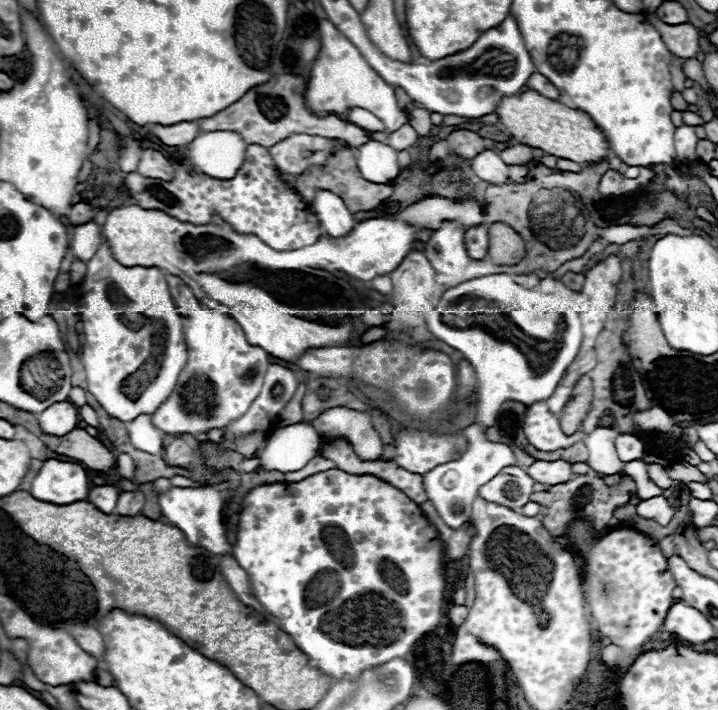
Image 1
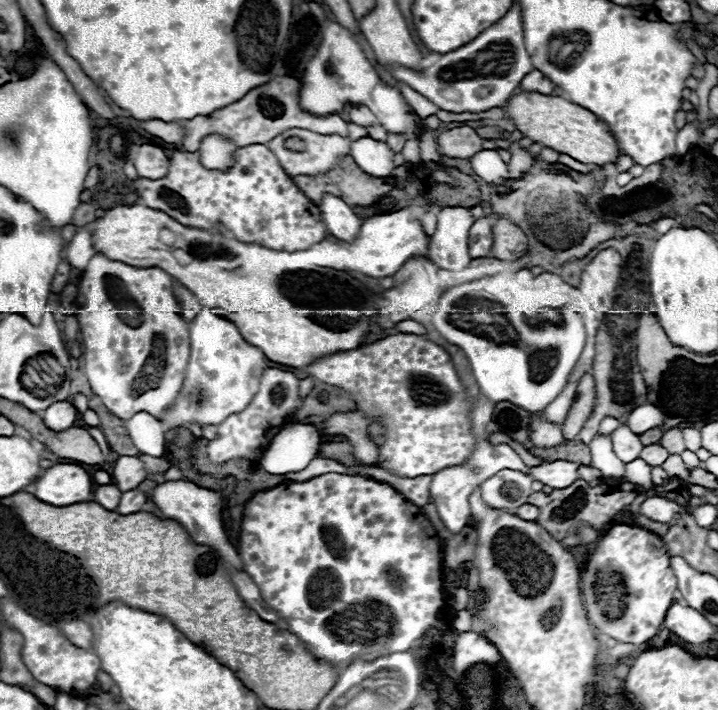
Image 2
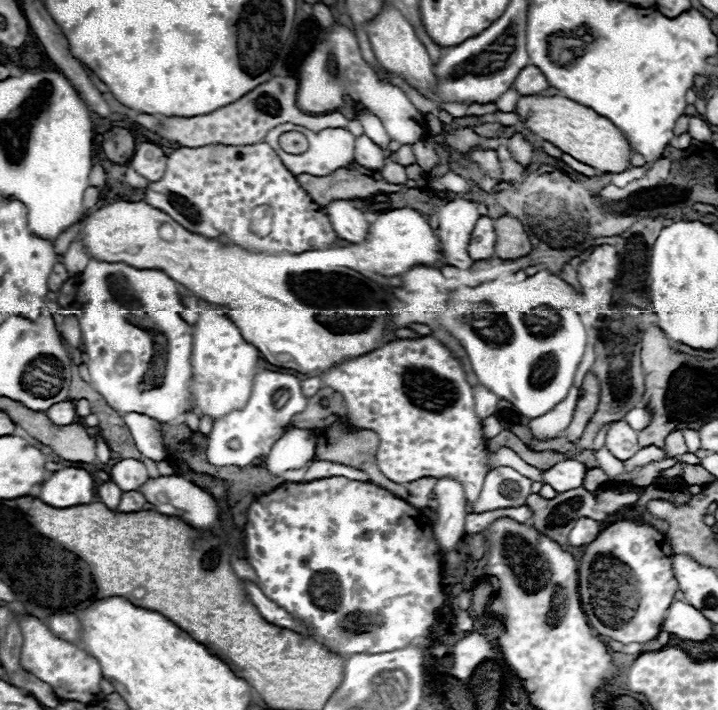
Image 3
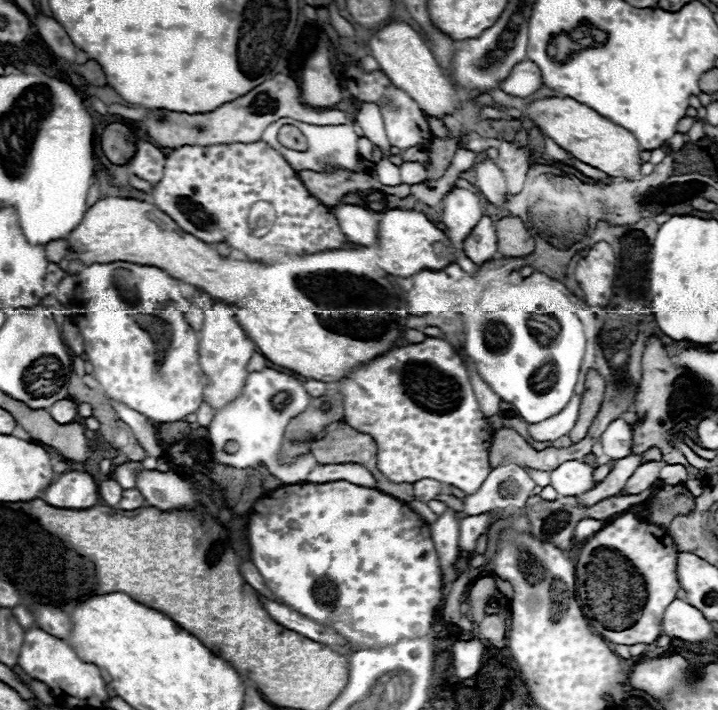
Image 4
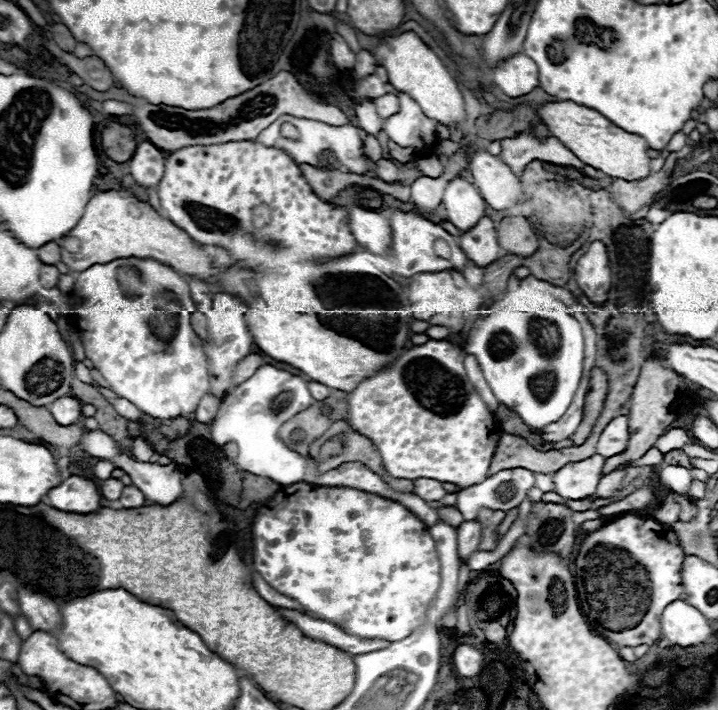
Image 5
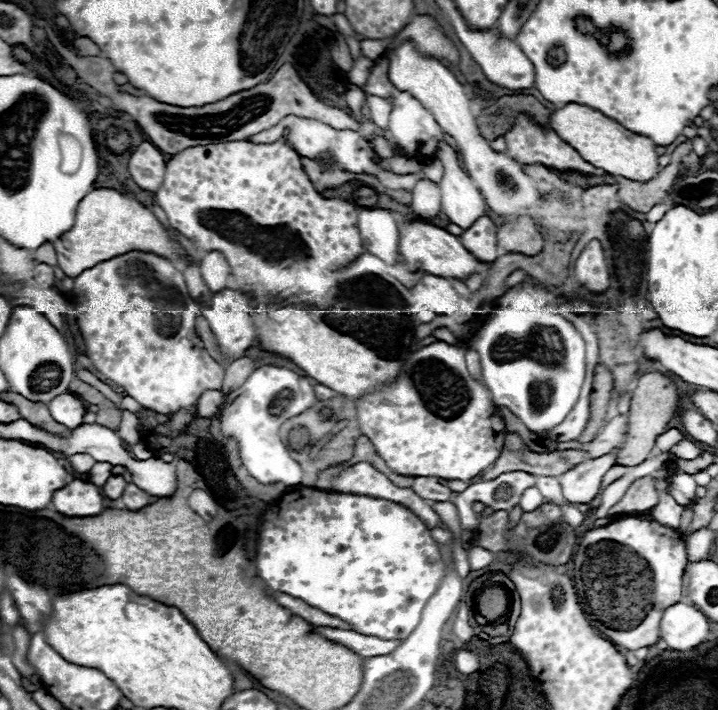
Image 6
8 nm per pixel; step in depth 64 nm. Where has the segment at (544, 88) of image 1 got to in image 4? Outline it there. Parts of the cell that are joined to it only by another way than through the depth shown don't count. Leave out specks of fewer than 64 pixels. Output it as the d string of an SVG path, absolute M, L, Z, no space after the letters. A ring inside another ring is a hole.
M522 60L514 66L514 70L508 74L508 78L504 78L500 82L500 88L510 94L510 96L518 96L518 98L526 98L530 94L534 94L538 88L542 86L542 76L538 66L532 60Z

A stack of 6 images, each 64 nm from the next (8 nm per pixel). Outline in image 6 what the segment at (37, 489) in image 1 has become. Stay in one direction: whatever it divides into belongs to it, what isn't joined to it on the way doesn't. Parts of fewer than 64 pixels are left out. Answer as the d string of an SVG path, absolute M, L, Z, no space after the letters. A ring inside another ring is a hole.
M72 480L70 486L58 490L58 494L54 494L54 502L52 508L64 516L98 516L104 512L104 496L102 492L90 484L90 482L82 482L82 480Z

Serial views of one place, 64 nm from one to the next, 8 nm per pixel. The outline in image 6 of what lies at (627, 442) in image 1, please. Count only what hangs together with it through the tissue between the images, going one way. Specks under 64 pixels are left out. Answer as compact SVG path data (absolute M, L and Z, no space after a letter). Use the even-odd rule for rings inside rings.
M616 416L612 420L608 420L606 426L598 432L598 438L594 438L594 442L588 444L586 460L600 458L600 456L608 454L610 450L614 450L616 446L622 446L624 434L626 434L626 418L624 416Z

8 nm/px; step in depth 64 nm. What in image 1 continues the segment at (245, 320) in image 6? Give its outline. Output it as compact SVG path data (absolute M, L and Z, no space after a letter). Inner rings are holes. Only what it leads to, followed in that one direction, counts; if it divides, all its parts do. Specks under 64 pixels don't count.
M200 308L184 320L188 344L188 362L178 378L174 394L152 414L152 422L166 434L196 434L210 428L224 428L230 420L240 418L260 394L268 354L260 346L246 342L242 328L226 314Z

